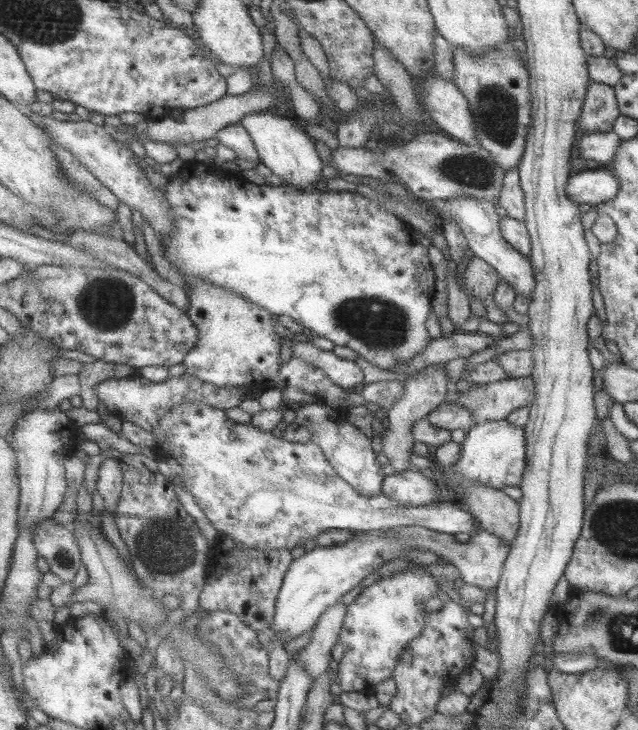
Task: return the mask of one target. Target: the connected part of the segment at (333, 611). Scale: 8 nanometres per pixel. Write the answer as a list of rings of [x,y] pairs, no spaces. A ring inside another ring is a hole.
[[[341,602],[332,606],[321,623],[314,630],[311,643],[299,651],[297,660],[316,680],[327,674],[332,660],[332,649],[339,640],[341,626],[347,611],[347,606]]]

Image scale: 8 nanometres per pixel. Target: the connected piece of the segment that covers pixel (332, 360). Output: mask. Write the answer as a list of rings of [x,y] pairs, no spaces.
[[[302,337],[294,340],[294,351],[294,357],[316,364],[334,384],[342,388],[354,388],[364,383],[365,376],[355,361],[339,358],[332,351],[326,352]]]

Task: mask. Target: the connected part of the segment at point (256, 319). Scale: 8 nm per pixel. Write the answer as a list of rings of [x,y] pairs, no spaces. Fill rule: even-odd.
[[[185,277],[192,299],[187,312],[200,329],[200,342],[184,363],[187,374],[222,387],[254,386],[268,380],[274,384],[280,379],[284,339],[276,330],[278,318],[238,291],[218,286],[206,277]]]

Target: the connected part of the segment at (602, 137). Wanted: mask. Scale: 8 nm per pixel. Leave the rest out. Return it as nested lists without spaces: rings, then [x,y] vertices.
[[[593,132],[584,134],[577,142],[580,154],[586,160],[595,160],[601,167],[613,163],[621,138],[614,132]]]

